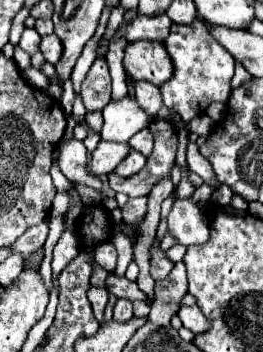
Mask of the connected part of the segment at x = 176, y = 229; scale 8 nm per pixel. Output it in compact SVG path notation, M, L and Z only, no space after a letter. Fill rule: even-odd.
M192 198L176 200L168 214L168 232L178 240L178 244L202 244L210 236L208 218Z

